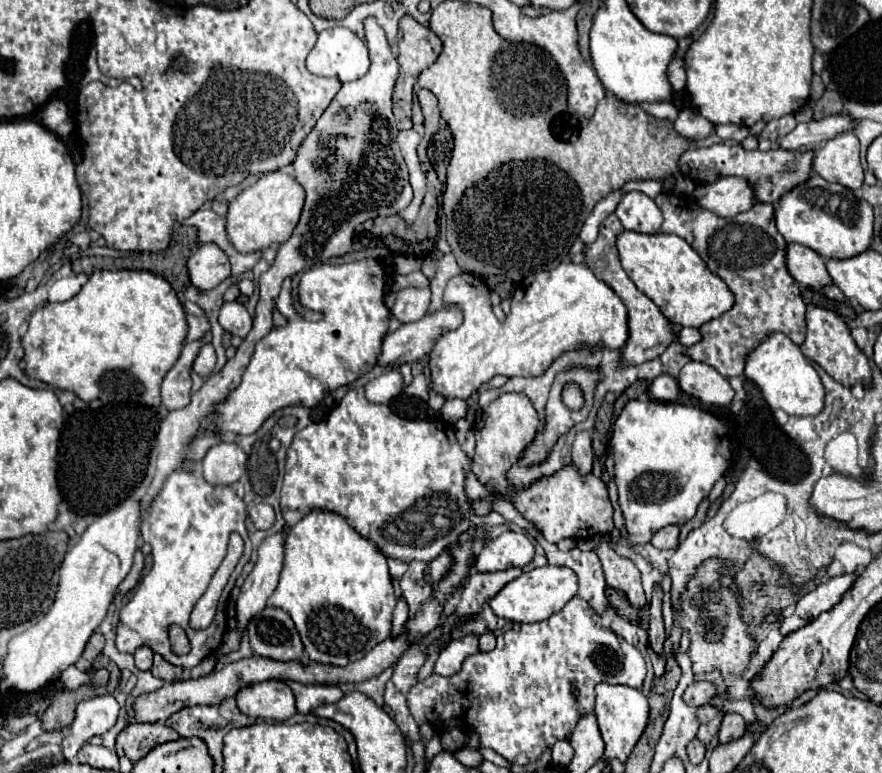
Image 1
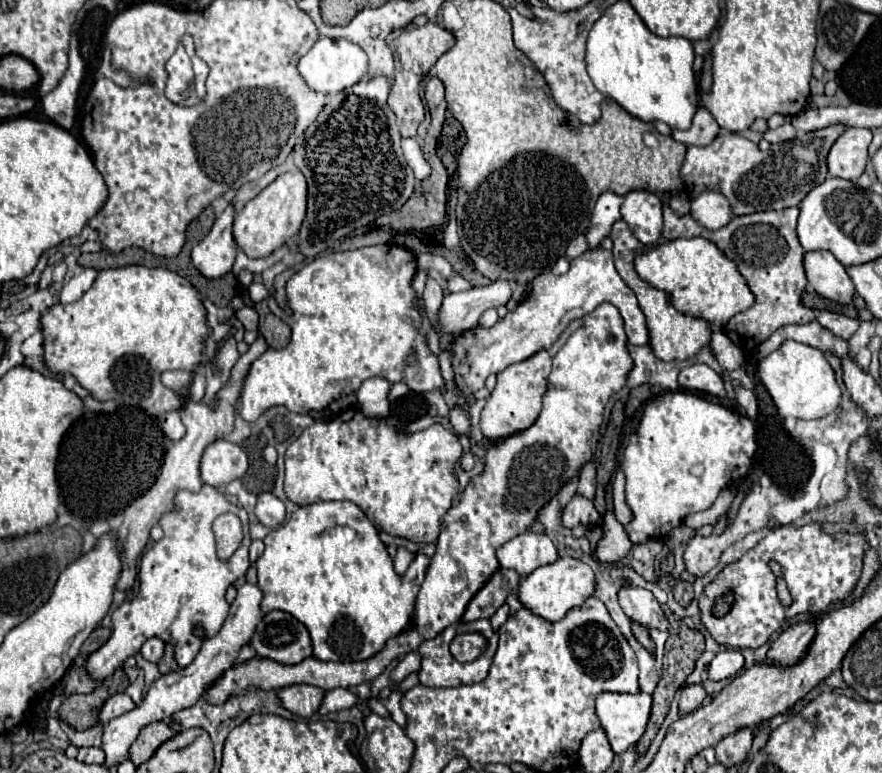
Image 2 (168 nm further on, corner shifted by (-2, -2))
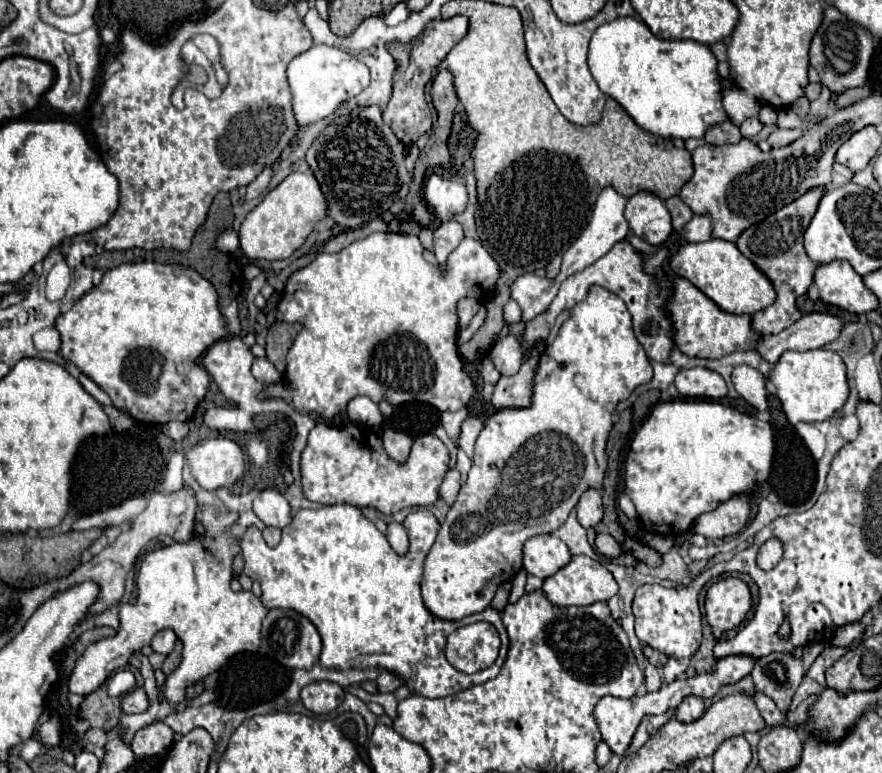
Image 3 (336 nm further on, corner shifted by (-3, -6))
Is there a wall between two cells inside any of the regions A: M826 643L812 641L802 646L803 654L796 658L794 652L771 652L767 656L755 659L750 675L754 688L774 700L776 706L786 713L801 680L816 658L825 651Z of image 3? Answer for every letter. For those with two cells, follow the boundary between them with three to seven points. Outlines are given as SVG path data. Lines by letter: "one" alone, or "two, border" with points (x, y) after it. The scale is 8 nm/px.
A: one

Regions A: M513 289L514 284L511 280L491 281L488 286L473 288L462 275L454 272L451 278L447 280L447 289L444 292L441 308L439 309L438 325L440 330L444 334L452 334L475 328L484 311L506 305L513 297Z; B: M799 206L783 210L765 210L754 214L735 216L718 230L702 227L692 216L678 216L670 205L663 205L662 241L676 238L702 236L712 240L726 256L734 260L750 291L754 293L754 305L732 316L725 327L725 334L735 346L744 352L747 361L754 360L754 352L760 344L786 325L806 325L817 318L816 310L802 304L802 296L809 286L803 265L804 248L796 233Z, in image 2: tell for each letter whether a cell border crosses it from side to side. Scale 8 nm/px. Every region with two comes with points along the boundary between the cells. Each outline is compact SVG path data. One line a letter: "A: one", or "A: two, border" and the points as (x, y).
A: two, border (472, 287), (457, 292), (445, 292)
B: one

